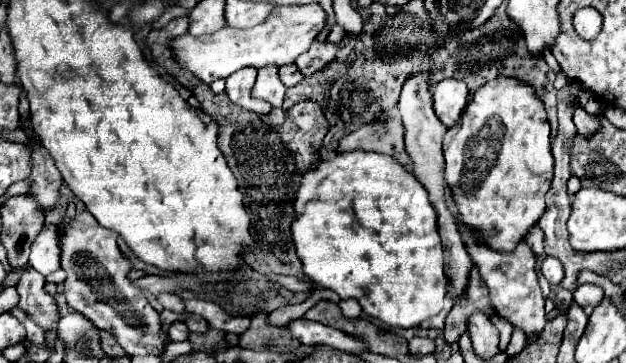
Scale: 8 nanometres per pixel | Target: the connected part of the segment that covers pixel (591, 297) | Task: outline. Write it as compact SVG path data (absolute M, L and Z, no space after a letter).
M586 283L586 285L580 285L576 291L574 291L574 301L580 303L580 307L584 309L586 315L590 315L594 311L594 307L598 303L602 303L604 299L604 289L600 285L592 285L592 283Z

